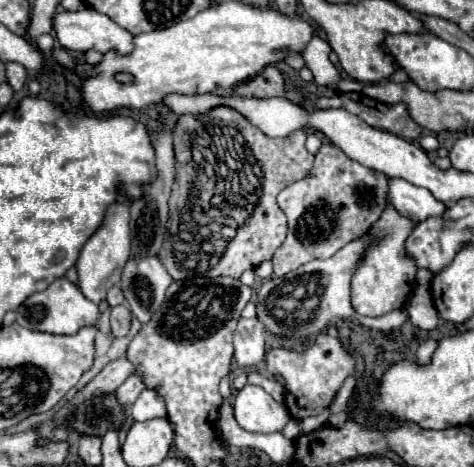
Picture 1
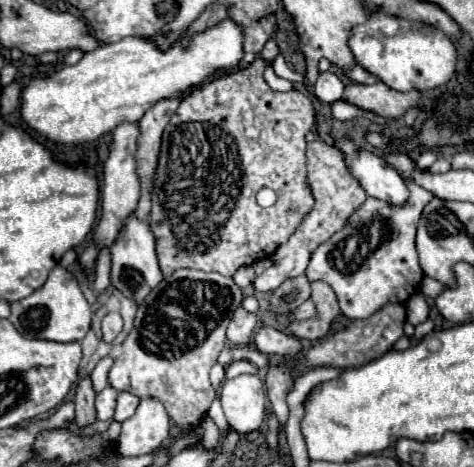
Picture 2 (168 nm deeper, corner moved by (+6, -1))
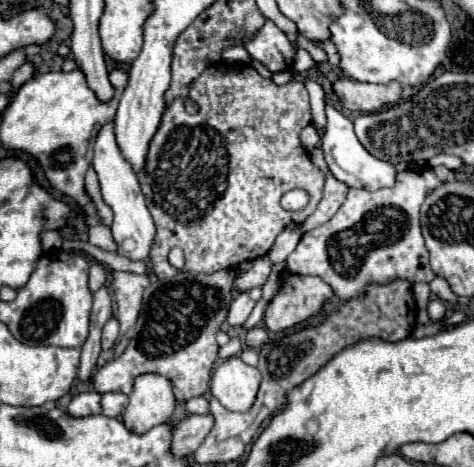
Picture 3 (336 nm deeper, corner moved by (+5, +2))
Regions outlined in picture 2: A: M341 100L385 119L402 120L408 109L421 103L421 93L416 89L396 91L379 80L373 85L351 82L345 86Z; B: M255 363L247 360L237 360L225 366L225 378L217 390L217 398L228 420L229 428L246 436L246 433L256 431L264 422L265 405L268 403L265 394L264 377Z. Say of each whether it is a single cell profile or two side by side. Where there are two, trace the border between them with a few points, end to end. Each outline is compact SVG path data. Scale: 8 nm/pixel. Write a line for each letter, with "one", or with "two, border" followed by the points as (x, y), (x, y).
A: one
B: two, border (259, 374), (243, 373), (232, 378), (225, 378)

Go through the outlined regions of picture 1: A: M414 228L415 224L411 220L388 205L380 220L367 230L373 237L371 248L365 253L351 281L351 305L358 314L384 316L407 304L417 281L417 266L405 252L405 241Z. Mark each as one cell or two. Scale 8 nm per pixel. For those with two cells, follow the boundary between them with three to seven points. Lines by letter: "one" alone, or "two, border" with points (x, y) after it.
A: one

